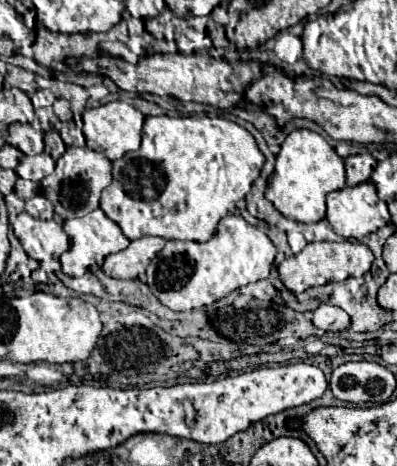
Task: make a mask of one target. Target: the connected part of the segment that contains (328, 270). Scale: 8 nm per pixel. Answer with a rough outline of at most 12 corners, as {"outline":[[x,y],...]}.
{"outline":[[312,242],[278,266],[300,294],[362,276],[374,262],[360,242]]}

